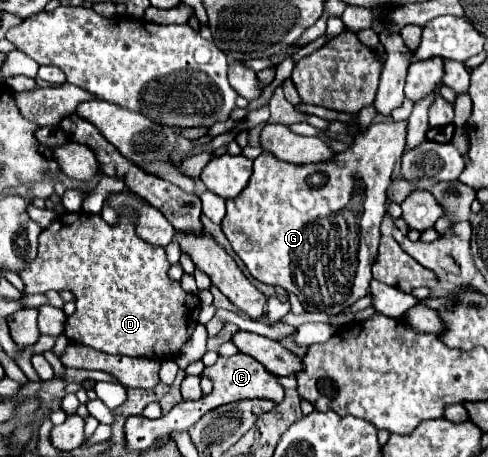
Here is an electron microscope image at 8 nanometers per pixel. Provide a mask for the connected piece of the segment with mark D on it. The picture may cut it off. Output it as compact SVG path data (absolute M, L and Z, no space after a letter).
M124 206L118 210L118 222L108 224L100 214L66 212L60 214L40 234L38 258L20 274L24 280L24 292L36 294L46 290L70 290L76 296L76 312L66 318L64 334L68 342L86 344L106 354L122 354L134 358L166 360L176 358L182 346L190 340L200 314L200 300L194 294L182 290L180 282L170 280L164 246L152 246L136 234L136 210Z

